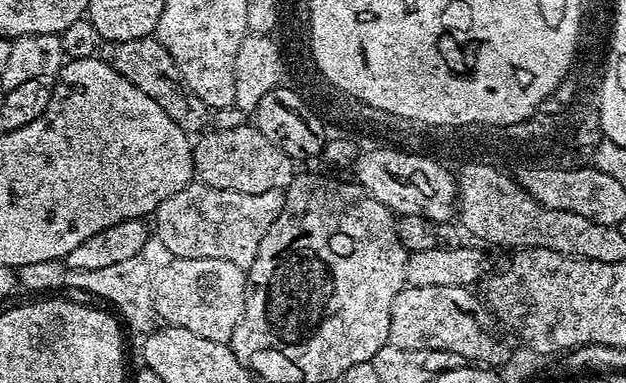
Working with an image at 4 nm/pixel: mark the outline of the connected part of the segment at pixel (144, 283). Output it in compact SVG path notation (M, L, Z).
M149 237L146 244L142 244L142 250L138 252L138 256L130 256L130 260L121 260L118 264L110 264L107 268L97 268L95 272L78 272L72 270L69 266L65 266L63 261L42 260L38 264L26 264L16 270L16 280L21 287L24 286L28 290L48 290L44 292L64 292L68 290L81 290L84 294L93 294L101 303L107 304L122 319L123 325L128 326L134 333L139 336L147 336L157 329L158 319L156 317L156 309L154 308L154 284L158 280L158 272L162 272L162 268L166 268L166 264L170 264L173 260L171 252L166 248L166 244L162 244L162 240L156 237Z

